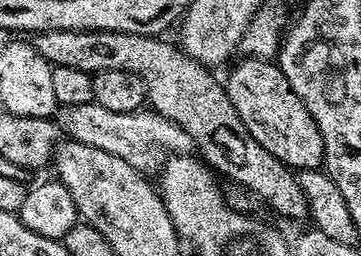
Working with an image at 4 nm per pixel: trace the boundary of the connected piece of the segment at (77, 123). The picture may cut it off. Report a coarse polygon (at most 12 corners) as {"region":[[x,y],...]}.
{"region":[[72,105],[60,127],[75,143],[143,173],[186,153],[188,133],[153,109]]}

